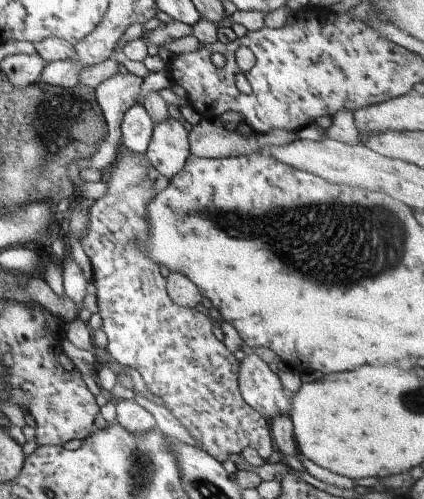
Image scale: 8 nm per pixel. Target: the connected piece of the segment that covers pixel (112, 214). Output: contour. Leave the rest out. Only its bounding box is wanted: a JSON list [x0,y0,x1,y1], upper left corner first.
[81,146,275,464]

